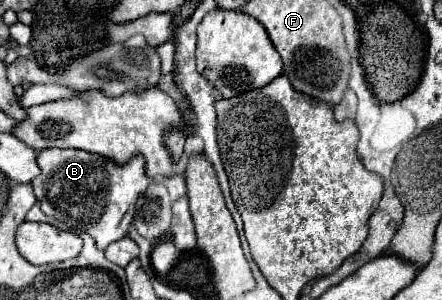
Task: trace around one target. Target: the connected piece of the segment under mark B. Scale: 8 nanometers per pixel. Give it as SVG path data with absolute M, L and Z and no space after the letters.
M51 149L41 151L37 163L41 173L31 185L45 215L63 221L69 229L87 231L101 251L127 235L127 229L133 223L135 203L151 183L151 179L143 175L143 159L131 159L127 167L115 167L115 163L87 151Z

